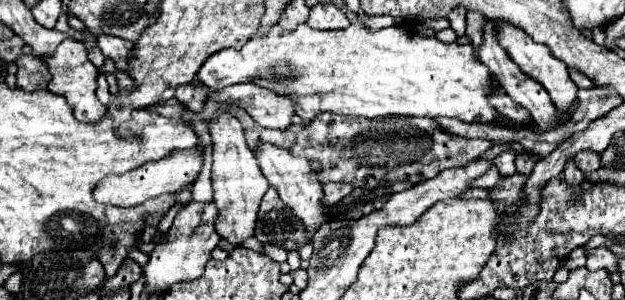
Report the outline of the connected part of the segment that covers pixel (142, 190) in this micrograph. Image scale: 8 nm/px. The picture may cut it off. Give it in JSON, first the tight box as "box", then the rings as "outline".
{"box":[95,143,205,207],"outline":[[[199,143],[195,149],[183,149],[173,151],[167,157],[141,165],[129,173],[123,175],[107,175],[97,187],[95,187],[95,201],[103,205],[119,205],[119,207],[133,207],[141,205],[153,197],[165,195],[165,193],[179,193],[183,187],[193,185],[199,177],[199,171],[203,167],[203,151],[205,147]]]}

